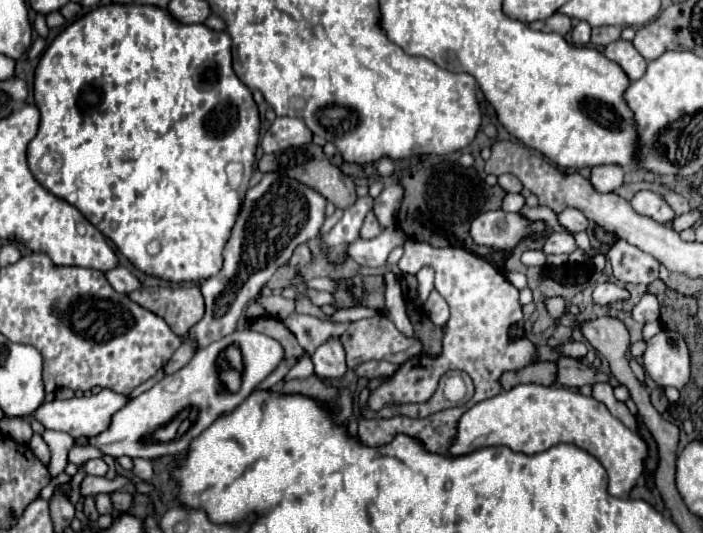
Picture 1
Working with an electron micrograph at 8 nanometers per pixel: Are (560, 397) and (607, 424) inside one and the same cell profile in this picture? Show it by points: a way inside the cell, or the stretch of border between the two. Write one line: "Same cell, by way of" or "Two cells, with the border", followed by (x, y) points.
Same cell, by way of (562, 397)

